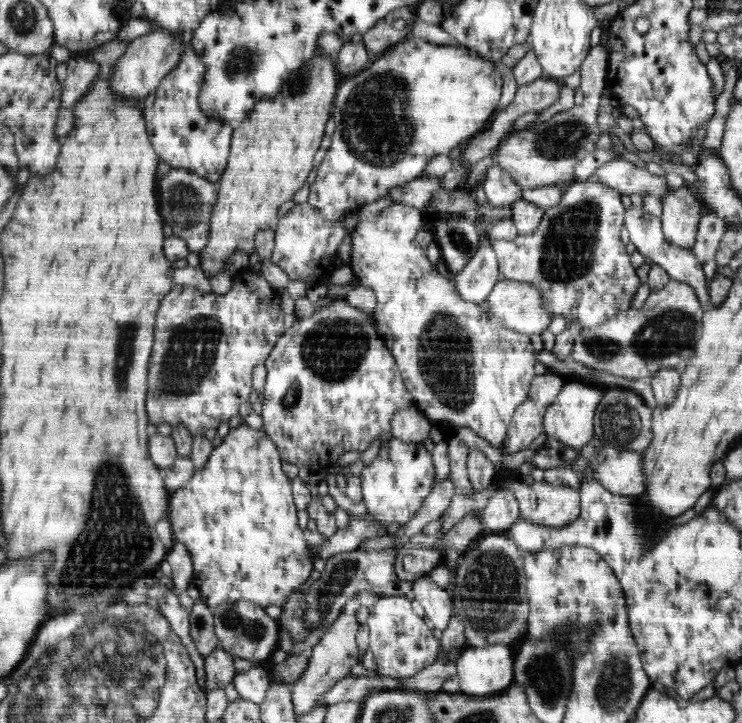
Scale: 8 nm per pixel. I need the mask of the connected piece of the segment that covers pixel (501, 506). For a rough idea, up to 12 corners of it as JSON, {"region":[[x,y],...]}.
{"region":[[509,492],[482,510],[485,530],[504,534],[521,517]]}

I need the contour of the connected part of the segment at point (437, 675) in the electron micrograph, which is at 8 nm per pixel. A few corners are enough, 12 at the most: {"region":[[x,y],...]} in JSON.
{"region":[[454,660],[434,661],[411,678],[401,690],[434,693],[454,676]]}

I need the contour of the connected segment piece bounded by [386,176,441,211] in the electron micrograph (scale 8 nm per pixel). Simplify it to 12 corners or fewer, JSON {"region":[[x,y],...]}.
{"region":[[422,176],[392,188],[386,197],[426,211],[440,179]]}

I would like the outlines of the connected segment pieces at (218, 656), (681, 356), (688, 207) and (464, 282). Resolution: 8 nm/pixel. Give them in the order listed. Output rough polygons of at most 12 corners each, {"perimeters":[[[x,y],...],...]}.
{"perimeters":[[[217,647],[205,659],[205,694],[237,673],[232,654]],[[670,279],[574,338],[572,358],[632,380],[680,370],[703,314]],[[682,185],[662,196],[666,242],[692,249],[706,212]],[[487,234],[455,275],[462,299],[482,304],[498,282]]]}

